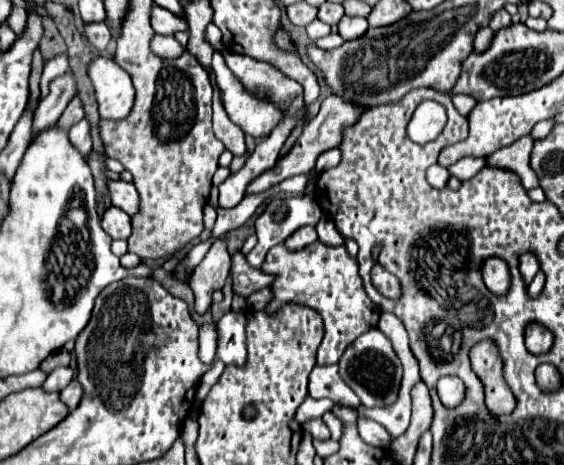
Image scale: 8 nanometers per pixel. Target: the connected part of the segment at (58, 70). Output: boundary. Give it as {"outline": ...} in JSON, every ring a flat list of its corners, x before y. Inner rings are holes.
{"outline":[[58,54,44,64,40,81,40,99,45,98,49,93,49,83,55,77,64,75,69,71,69,61,66,54]]}

